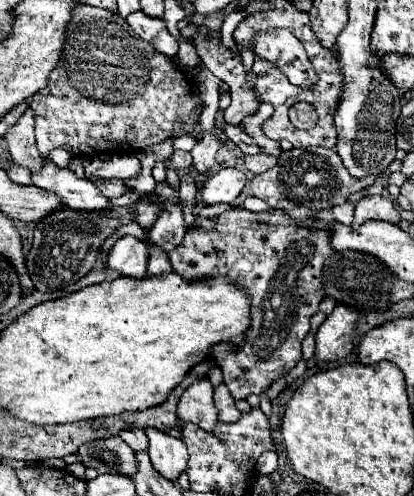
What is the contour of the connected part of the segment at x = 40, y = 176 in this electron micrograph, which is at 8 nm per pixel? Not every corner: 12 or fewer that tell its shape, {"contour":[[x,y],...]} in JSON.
{"contour":[[43,157],[33,185],[71,209],[111,207],[91,181]]}

